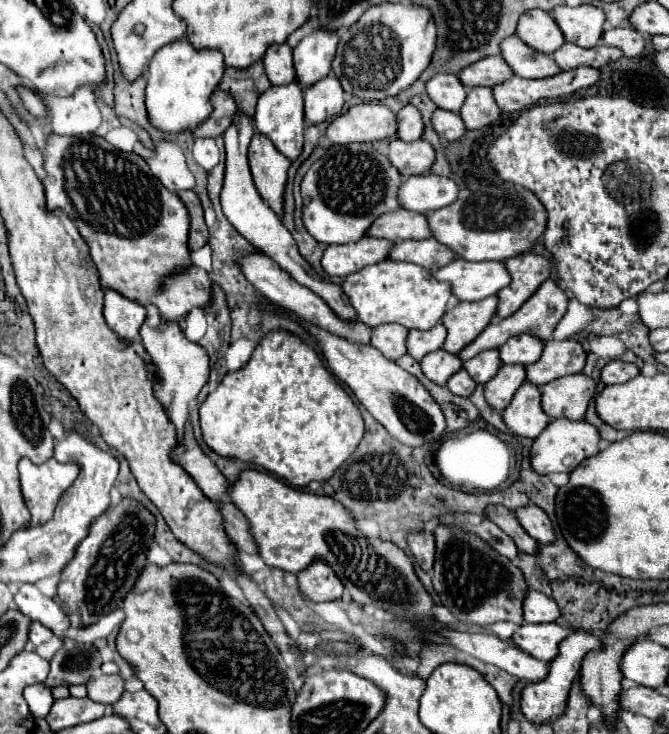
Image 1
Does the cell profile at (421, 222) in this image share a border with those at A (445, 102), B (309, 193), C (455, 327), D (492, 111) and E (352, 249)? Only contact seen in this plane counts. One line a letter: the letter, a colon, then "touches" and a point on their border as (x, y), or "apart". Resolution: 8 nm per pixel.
A: apart
B: touches (379, 216)
C: apart
D: apart
E: touches (380, 238)

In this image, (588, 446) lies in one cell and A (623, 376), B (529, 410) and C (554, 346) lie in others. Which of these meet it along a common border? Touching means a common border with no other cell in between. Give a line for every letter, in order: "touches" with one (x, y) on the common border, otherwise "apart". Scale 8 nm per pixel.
A: apart
B: touches (543, 430)
C: apart

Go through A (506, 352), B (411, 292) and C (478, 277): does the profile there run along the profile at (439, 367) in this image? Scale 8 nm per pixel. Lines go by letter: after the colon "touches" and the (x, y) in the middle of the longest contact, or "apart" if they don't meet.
A: apart
B: apart
C: apart

